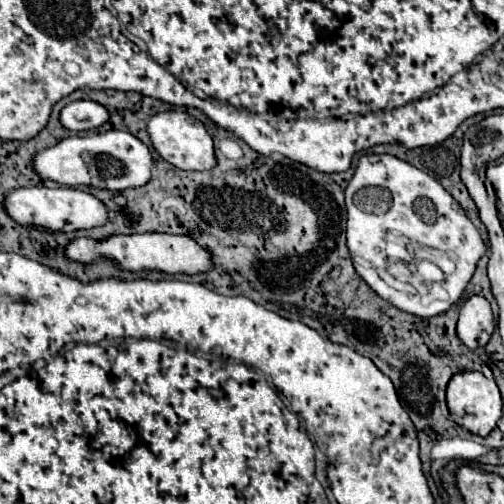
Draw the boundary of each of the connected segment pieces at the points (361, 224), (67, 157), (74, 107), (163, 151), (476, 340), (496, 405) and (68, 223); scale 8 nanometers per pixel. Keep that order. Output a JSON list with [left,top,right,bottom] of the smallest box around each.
[[345,154,485,318],[33,130,155,190],[61,100,109,130],[147,110,217,170],[457,296,495,348],[447,372,503,438],[7,188,109,232]]

